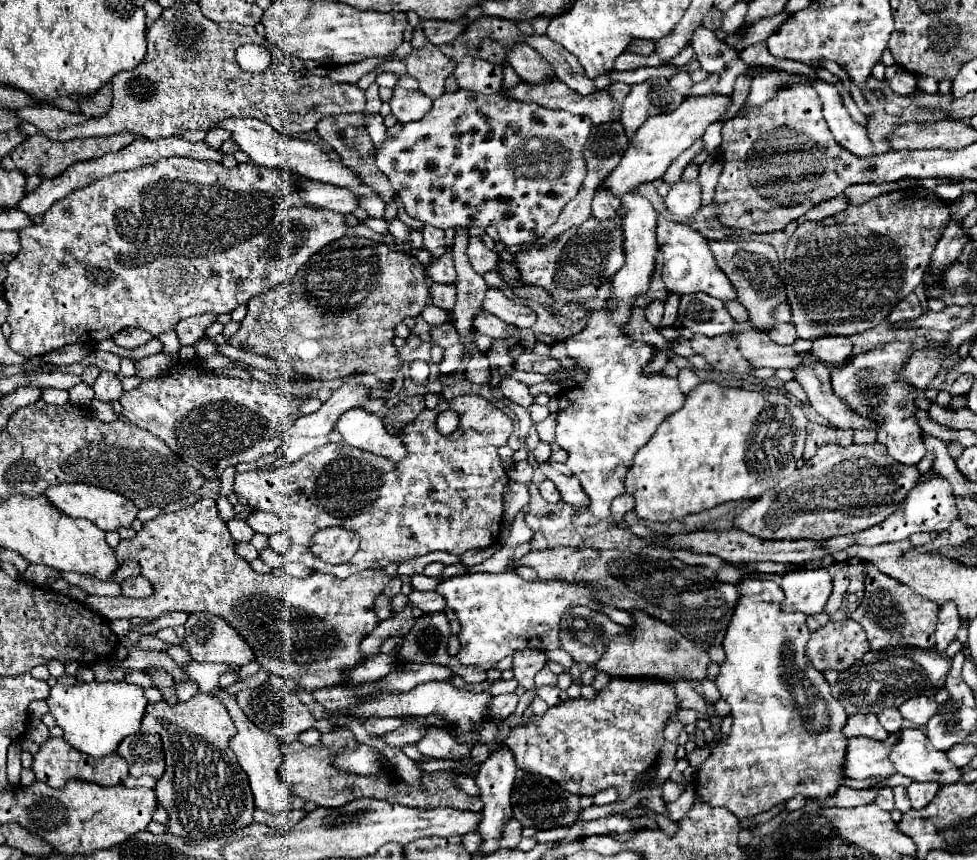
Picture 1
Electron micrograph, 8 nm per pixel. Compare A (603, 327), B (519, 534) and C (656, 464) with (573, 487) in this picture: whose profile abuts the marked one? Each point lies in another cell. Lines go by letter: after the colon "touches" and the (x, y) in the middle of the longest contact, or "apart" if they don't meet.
A: touches (582, 488)
B: apart
C: apart

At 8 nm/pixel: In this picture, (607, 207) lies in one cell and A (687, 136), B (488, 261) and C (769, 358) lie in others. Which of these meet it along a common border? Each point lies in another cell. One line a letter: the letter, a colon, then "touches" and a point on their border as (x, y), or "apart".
A: touches (610, 191)
B: apart
C: apart

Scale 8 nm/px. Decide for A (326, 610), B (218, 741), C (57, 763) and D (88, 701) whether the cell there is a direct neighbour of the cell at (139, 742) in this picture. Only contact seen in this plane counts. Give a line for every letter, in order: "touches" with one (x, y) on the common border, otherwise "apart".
A: apart
B: touches (162, 749)
C: touches (125, 761)
D: touches (125, 737)

